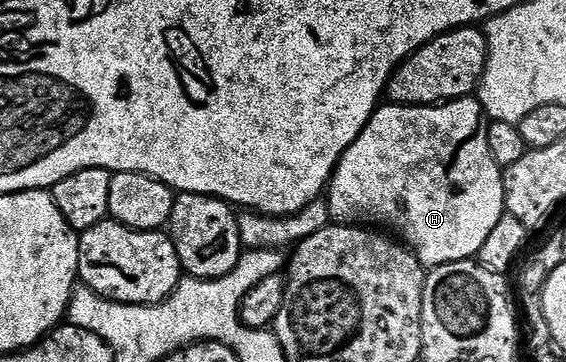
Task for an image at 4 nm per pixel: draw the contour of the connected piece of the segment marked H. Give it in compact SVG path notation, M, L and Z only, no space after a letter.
M477 97L436 106L382 104L334 170L328 187L330 217L344 226L365 224L397 236L414 251L423 267L464 262L477 256L492 228L506 213L503 173L488 148L488 119Z

